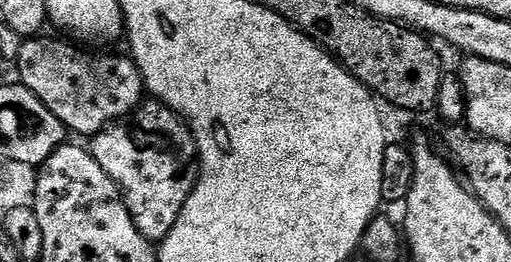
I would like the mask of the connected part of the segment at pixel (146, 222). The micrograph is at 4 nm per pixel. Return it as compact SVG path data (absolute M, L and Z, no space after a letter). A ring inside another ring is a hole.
M145 101L124 119L109 123L102 131L96 132L92 139L91 150L95 161L99 161L103 173L111 177L111 181L121 192L125 207L131 213L131 219L135 221L135 227L153 244L160 244L161 240L169 236L171 229L175 229L175 221L179 221L179 213L183 213L183 205L187 205L187 197L197 183L199 160L197 142L191 129L166 103Z

